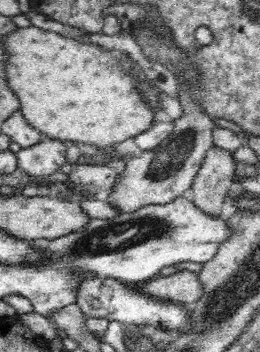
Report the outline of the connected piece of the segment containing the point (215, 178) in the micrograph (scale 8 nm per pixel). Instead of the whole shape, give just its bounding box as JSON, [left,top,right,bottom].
[191,146,237,216]

